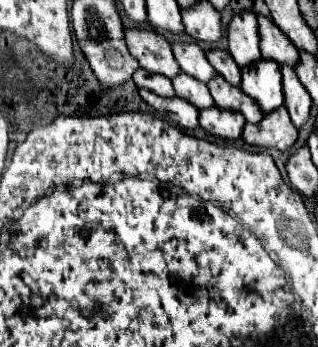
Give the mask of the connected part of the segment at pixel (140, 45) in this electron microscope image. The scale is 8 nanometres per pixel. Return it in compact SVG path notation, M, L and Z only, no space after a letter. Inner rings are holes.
M133 27L133 29L125 29L125 37L129 51L147 73L165 75L169 79L179 75L181 69L173 57L171 45L163 35L155 33L153 29Z

